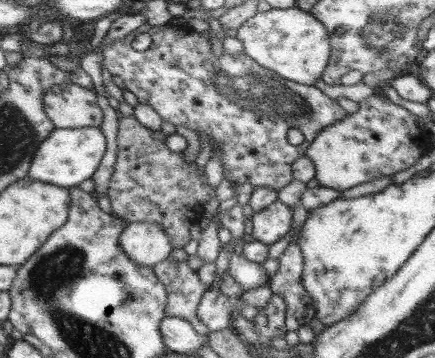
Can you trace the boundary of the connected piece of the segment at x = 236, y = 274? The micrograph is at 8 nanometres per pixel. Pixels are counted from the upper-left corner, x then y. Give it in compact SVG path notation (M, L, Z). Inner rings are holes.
M233 249L229 252L228 272L243 291L264 287L270 281L262 264L249 262L242 254L235 253Z

